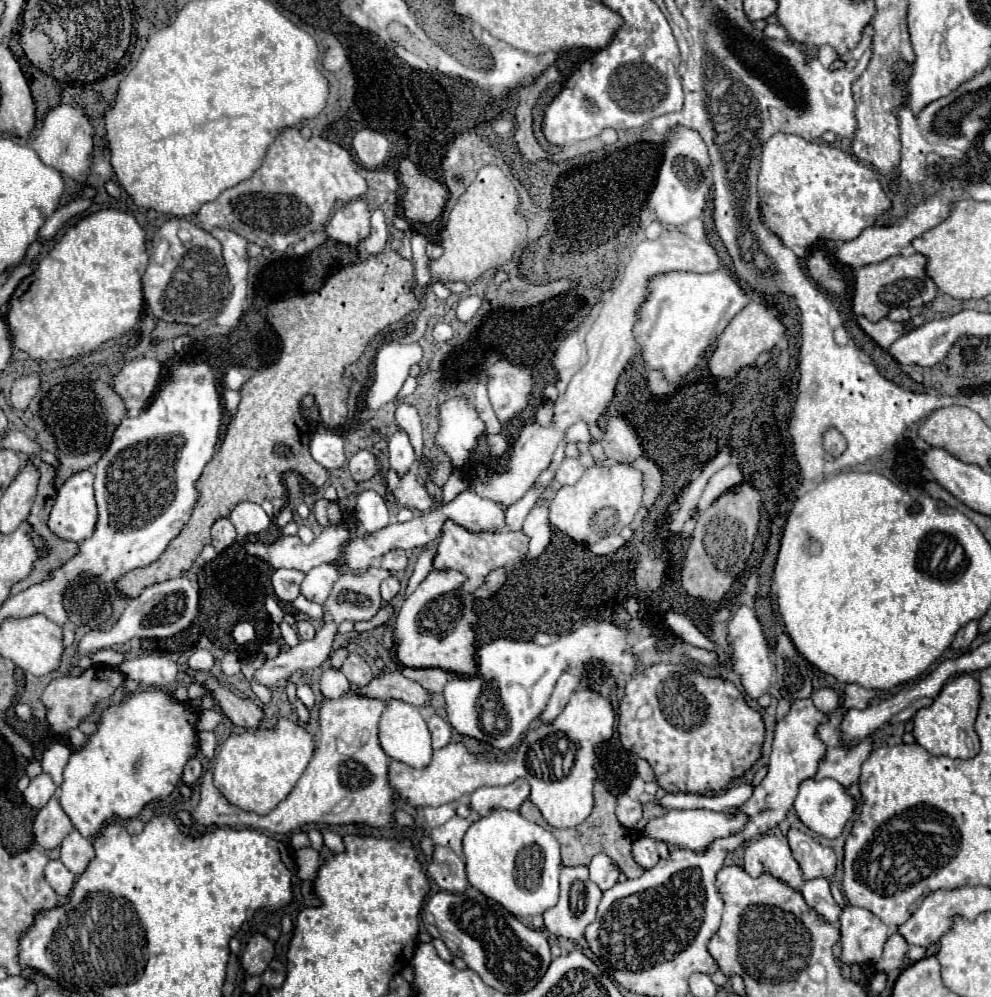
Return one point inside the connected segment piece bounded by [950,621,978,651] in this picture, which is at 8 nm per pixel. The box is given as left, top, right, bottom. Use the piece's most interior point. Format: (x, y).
(965, 636)

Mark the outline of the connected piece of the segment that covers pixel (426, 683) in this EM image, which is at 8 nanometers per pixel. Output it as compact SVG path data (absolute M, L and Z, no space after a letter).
M404 667L402 669L402 675L420 683L426 691L430 693L442 693L446 681L450 679L450 673L448 671L442 671L442 669L410 669L410 667Z

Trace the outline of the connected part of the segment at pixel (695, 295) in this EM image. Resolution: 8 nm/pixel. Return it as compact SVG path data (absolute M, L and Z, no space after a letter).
M724 267L706 275L674 271L650 277L646 301L640 305L638 321L634 325L634 339L638 341L646 373L656 369L678 389L682 377L702 361L708 347L750 299L754 299L754 293L742 291Z

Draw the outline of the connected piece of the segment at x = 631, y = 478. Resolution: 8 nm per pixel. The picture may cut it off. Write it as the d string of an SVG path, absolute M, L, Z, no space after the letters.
M628 465L590 467L572 487L560 487L548 505L550 523L582 545L594 545L606 535L620 533L632 523L642 505L642 473Z

